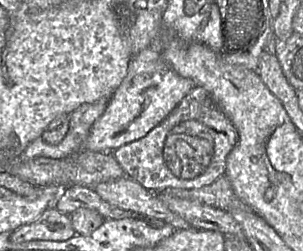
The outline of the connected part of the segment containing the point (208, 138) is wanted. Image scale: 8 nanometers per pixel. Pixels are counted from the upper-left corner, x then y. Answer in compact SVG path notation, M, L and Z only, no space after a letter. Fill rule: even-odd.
M195 87L178 106L143 138L112 152L127 177L145 189L199 189L225 174L226 161L238 141L238 132L211 95Z

